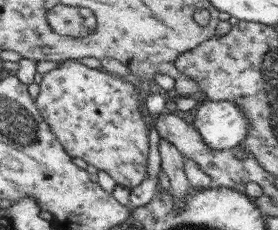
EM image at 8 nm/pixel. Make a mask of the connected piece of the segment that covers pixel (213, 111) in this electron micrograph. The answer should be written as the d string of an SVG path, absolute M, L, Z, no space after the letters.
M206 100L194 112L192 125L213 150L228 150L242 144L250 131L244 113L232 101Z

